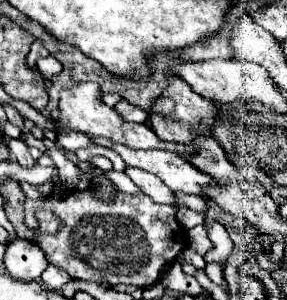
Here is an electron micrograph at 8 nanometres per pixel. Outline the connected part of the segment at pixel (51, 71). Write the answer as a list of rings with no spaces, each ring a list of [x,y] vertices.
[[[54,56],[40,58],[40,60],[36,62],[36,66],[38,66],[38,70],[40,70],[40,74],[42,74],[44,78],[52,78],[52,76],[56,76],[56,74],[60,72],[60,62],[58,62]]]

